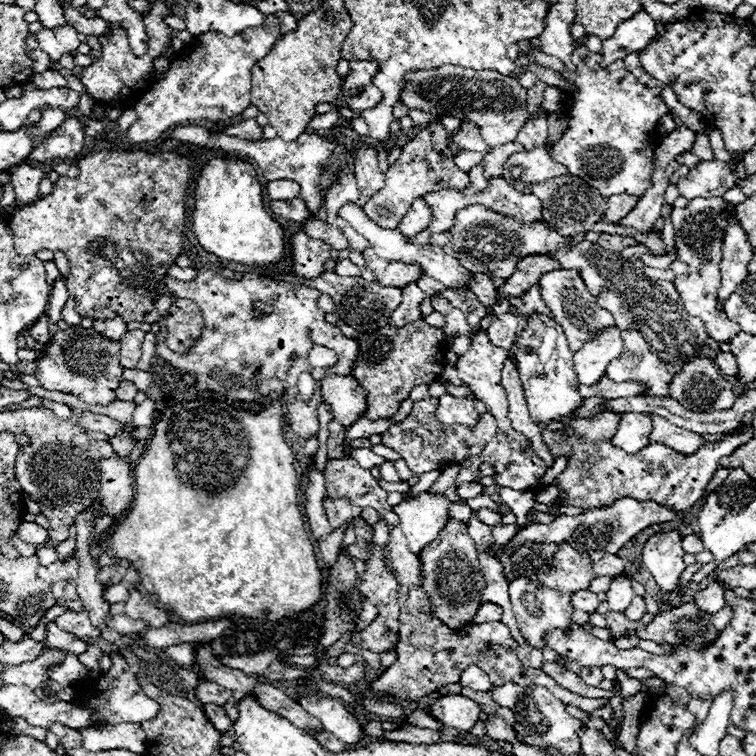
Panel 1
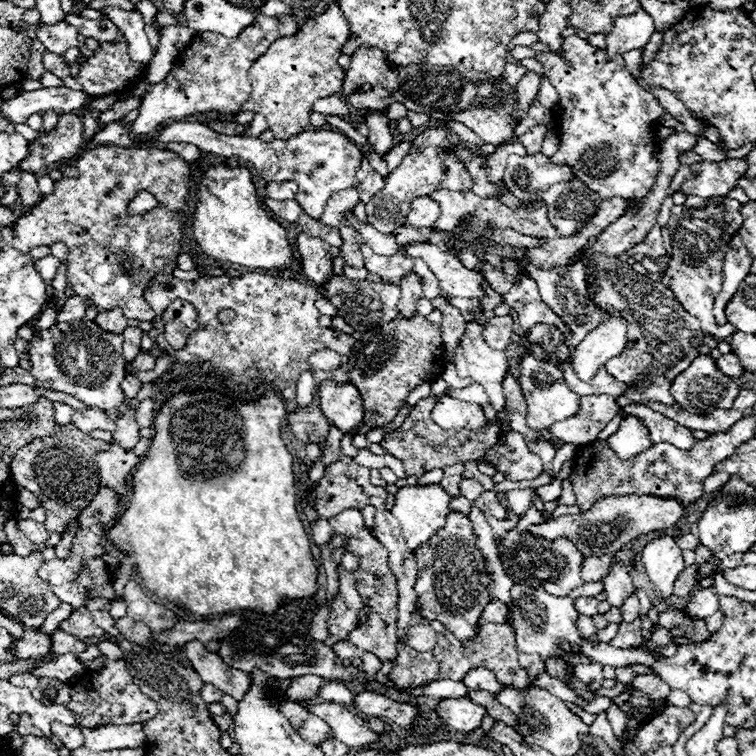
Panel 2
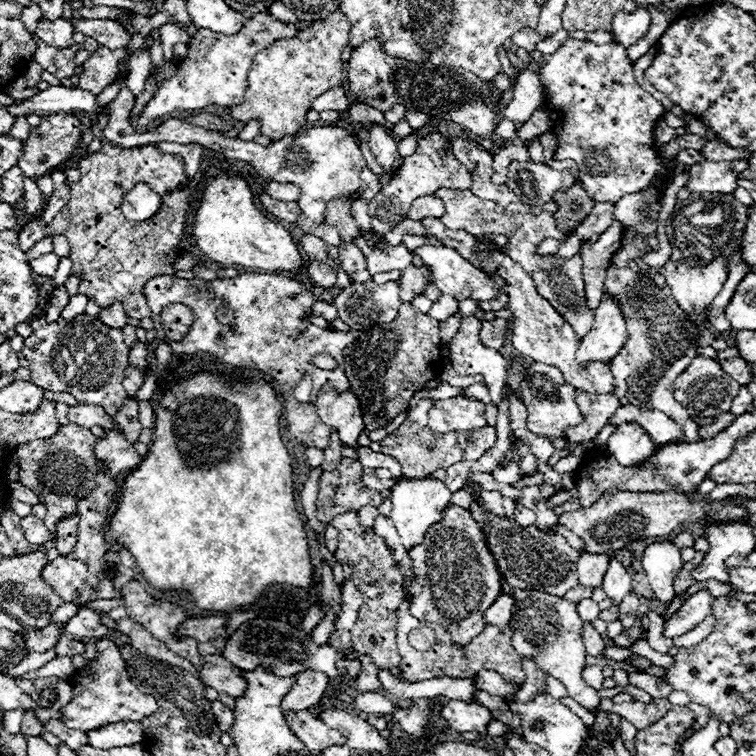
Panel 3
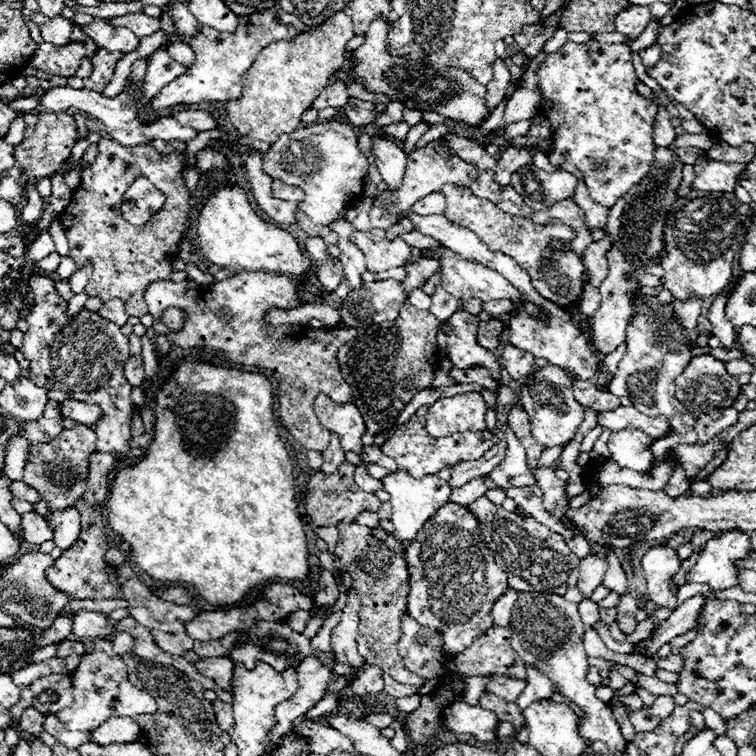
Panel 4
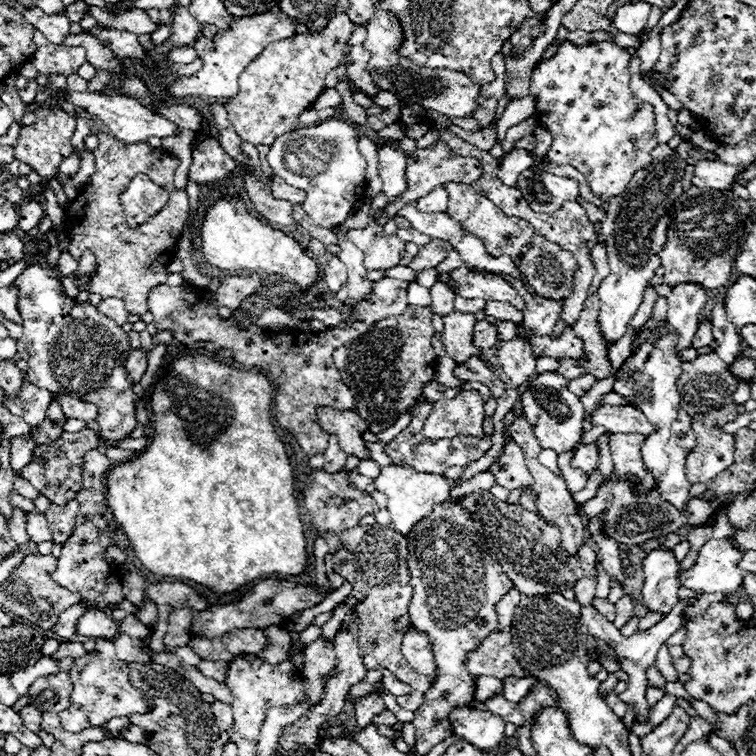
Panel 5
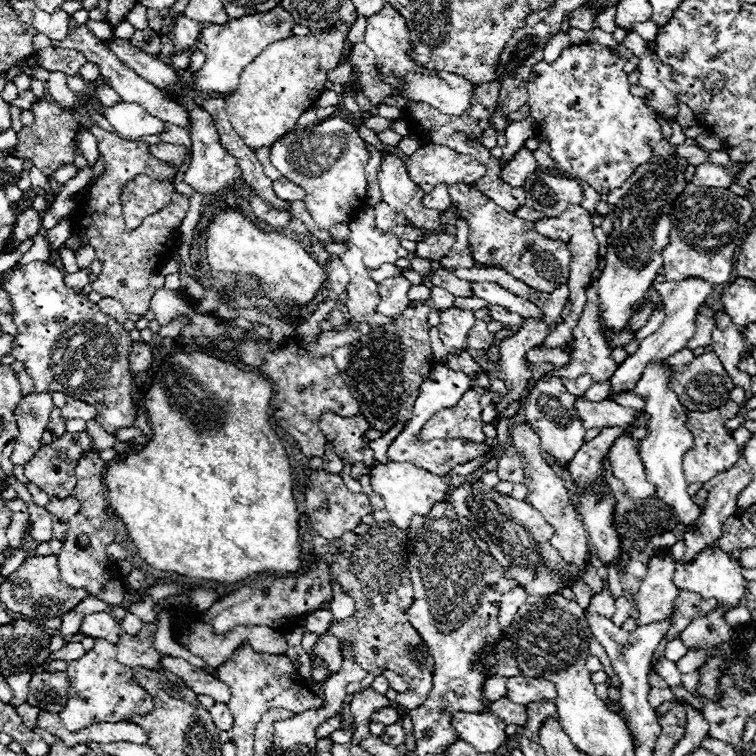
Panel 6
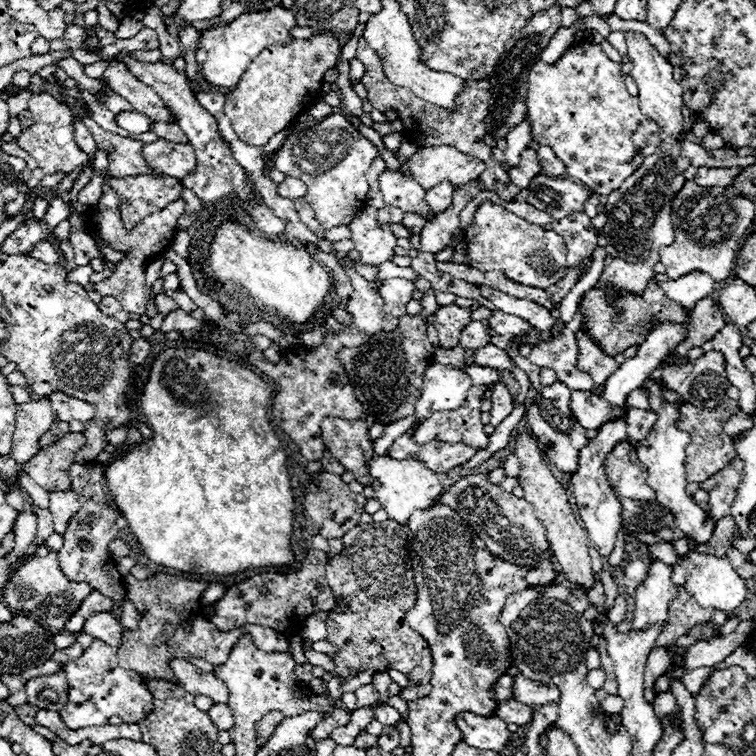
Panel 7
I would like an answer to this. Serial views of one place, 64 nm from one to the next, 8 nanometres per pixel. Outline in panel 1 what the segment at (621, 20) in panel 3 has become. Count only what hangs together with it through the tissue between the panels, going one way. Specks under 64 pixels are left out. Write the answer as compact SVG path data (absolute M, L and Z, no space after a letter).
M640 10L632 18L622 20L614 36L604 40L604 48L602 48L604 62L602 64L612 64L628 56L630 52L644 50L652 42L654 36L656 36L656 22L644 10Z

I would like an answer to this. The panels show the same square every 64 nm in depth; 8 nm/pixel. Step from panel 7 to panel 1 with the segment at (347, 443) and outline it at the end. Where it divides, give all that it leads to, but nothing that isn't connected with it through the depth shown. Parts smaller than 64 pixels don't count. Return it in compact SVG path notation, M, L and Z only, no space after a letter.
M326 376L320 382L322 402L332 408L332 418L350 428L364 416L366 390L352 376Z

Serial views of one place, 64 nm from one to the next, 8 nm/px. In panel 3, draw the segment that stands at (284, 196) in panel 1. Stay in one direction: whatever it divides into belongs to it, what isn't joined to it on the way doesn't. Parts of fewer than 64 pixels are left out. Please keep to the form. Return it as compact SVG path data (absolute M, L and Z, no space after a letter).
M268 182L268 194L276 200L284 202L298 202L300 188L294 184L280 184L280 182Z

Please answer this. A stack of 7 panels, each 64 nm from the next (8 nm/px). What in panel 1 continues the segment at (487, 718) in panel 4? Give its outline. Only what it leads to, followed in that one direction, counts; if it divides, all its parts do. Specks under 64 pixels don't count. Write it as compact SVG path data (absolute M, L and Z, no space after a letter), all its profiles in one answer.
M442 696L432 702L430 716L440 720L444 726L470 732L480 720L482 708L464 696Z

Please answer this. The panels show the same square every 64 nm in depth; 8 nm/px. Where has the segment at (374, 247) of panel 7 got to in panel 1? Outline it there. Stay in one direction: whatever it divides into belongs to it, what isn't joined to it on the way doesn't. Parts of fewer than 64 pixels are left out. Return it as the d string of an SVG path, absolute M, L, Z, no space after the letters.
M366 248L362 252L366 268L376 274L380 284L404 288L410 282L416 282L420 276L420 268L414 264L402 264L396 260L380 260L372 248Z

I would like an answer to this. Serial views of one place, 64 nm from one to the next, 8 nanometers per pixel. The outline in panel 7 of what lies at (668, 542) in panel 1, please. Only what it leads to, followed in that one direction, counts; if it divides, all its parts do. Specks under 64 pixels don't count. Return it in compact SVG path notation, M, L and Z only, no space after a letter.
M656 560L650 566L648 576L638 584L634 602L632 630L646 630L668 618L668 604L676 596L676 586L670 580L672 568L668 564L658 564Z

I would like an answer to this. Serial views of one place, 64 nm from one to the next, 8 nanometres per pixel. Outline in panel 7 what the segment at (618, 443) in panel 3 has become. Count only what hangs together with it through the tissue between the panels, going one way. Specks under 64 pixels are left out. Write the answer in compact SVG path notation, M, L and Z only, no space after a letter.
M628 440L610 452L604 470L616 498L630 498L638 502L652 502L656 498L654 490L646 484L648 470L638 460L636 450L628 444Z

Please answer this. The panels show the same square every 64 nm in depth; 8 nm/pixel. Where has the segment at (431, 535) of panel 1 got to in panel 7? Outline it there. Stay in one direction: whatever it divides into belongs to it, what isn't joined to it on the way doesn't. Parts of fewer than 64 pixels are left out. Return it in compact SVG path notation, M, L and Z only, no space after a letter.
M374 454L372 460L368 462L368 468L370 468L370 476L378 480L372 486L378 502L388 512L388 516L402 526L408 524L408 518L414 510L426 510L426 508L434 506L436 498L444 490L438 476L434 472L430 472L430 468L426 468L422 460L392 460L390 456Z

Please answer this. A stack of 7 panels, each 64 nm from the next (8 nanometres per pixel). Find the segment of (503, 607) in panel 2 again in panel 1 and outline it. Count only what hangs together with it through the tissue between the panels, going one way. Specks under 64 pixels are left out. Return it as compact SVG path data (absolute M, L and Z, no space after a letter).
M484 602L474 616L474 624L500 622L500 620L502 620L502 608L498 604L492 604L492 602Z

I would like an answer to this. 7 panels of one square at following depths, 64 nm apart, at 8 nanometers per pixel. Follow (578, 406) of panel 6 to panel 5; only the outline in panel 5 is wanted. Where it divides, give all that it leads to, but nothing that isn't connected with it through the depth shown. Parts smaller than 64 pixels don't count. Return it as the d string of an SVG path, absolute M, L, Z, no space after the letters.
M598 406L590 414L592 426L604 426L608 432L640 432L640 434L650 434L652 426L646 420L646 416L634 408L634 406Z

